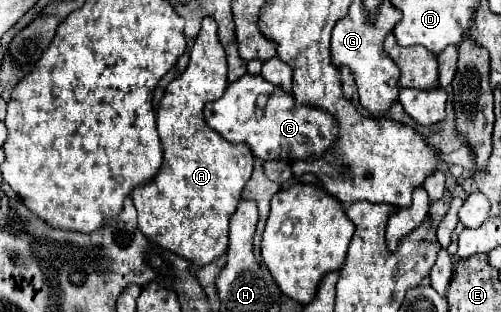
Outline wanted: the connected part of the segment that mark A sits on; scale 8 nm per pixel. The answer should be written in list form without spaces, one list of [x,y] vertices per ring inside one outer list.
[[[212,18],[202,20],[202,30],[190,48],[188,68],[168,84],[156,114],[164,156],[162,166],[156,180],[132,190],[140,232],[158,246],[190,260],[192,270],[210,264],[226,252],[228,222],[254,166],[254,156],[246,144],[230,144],[204,122],[204,104],[220,98],[228,86],[226,52],[216,30],[218,26]]]

